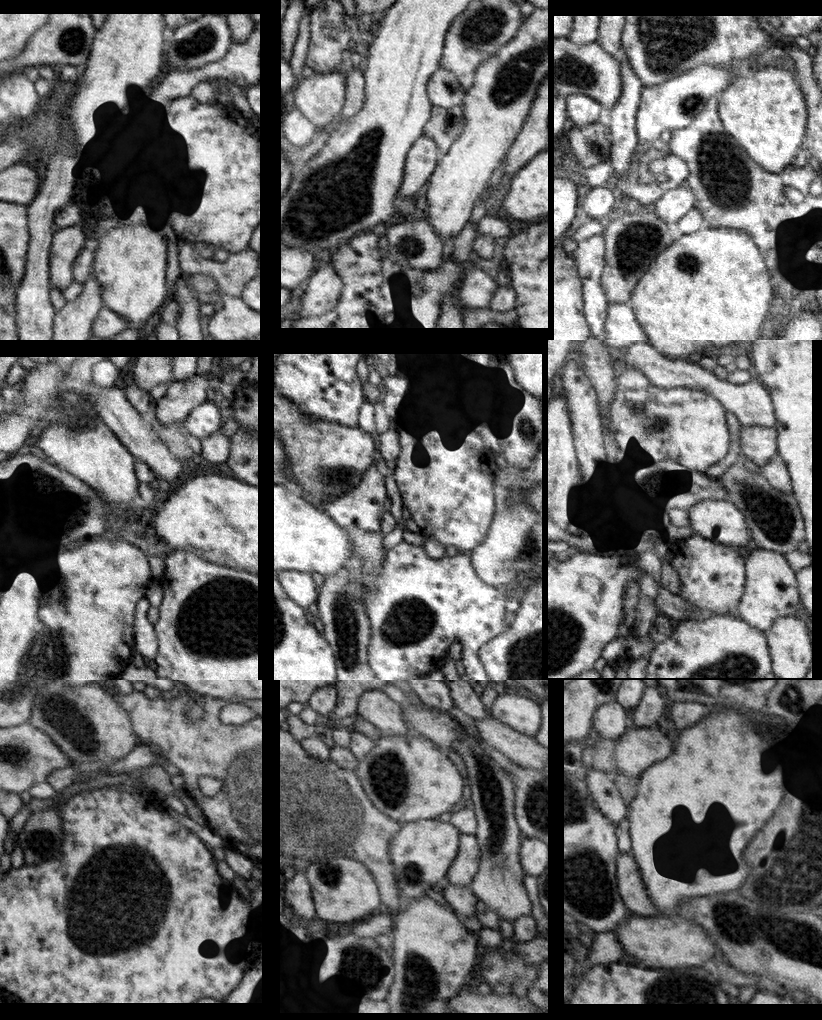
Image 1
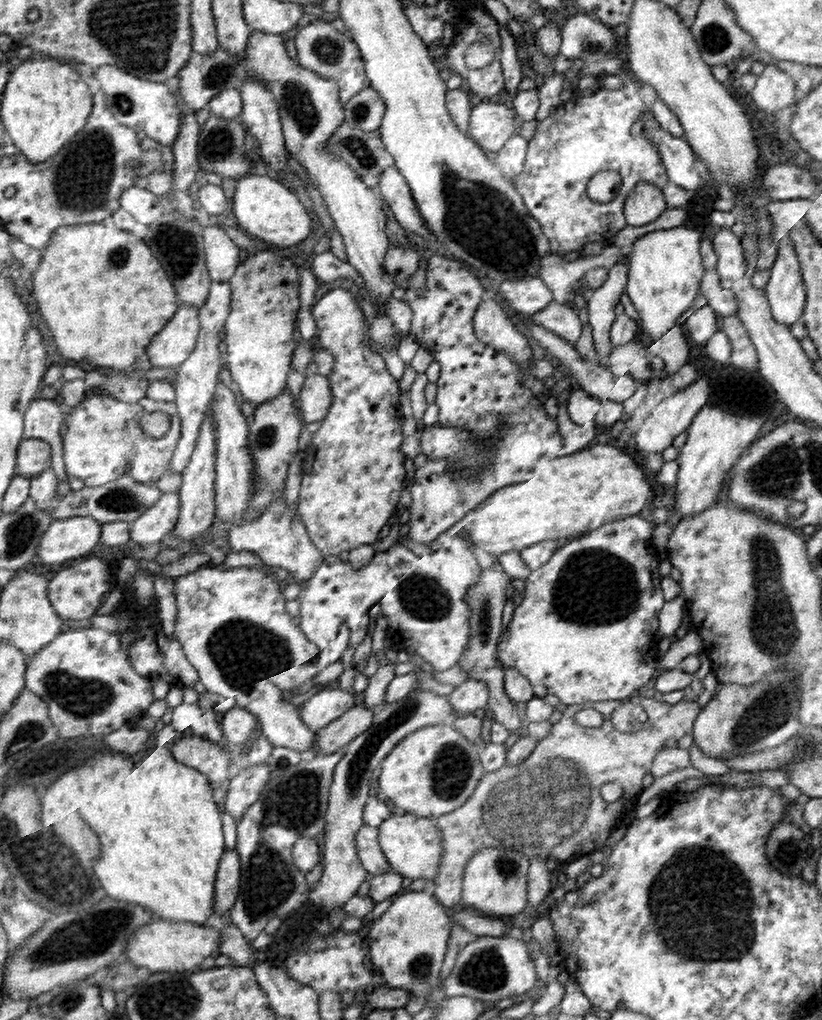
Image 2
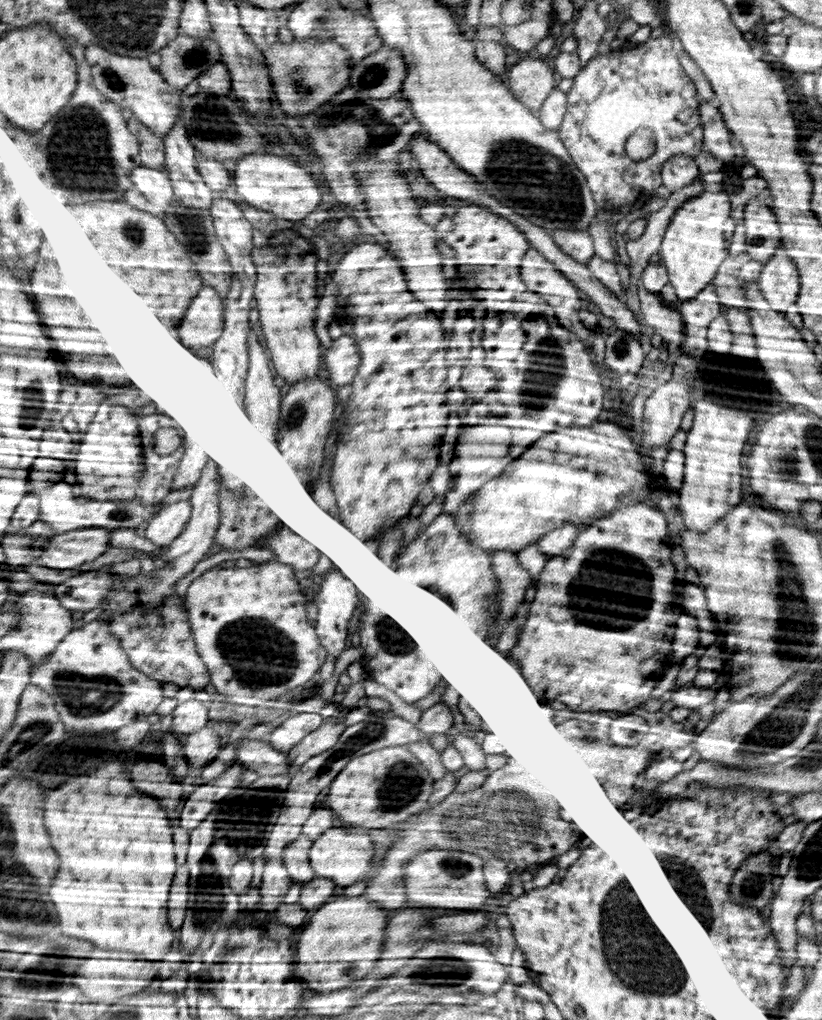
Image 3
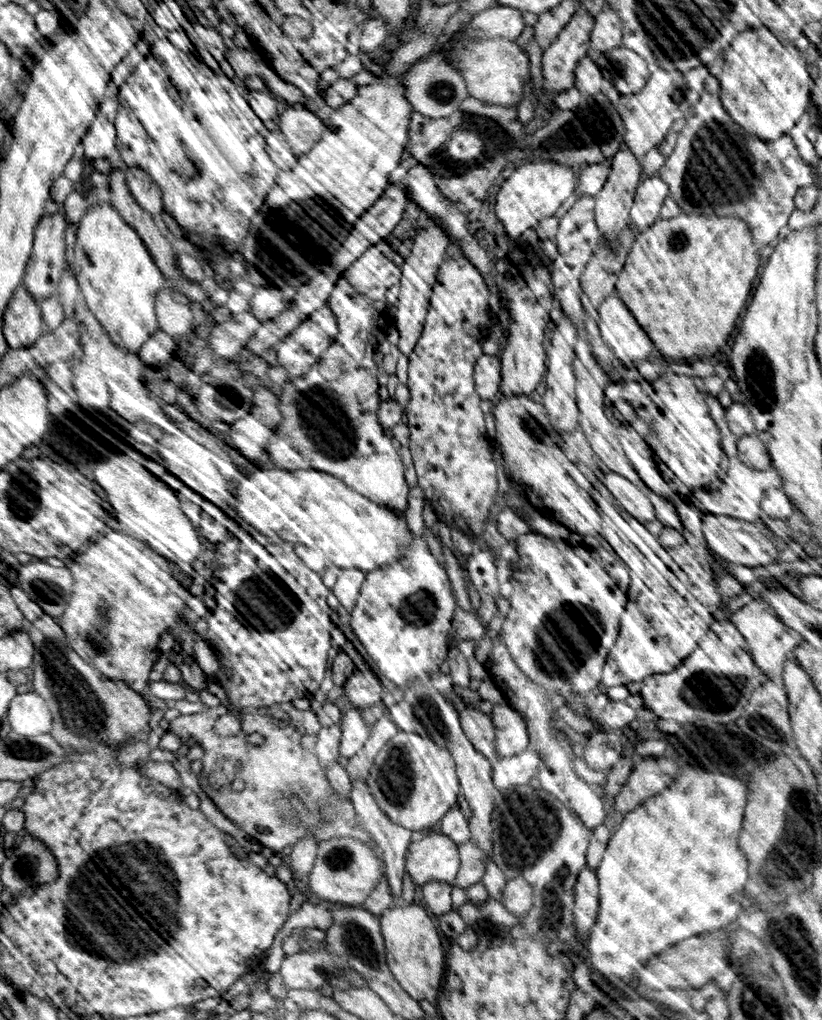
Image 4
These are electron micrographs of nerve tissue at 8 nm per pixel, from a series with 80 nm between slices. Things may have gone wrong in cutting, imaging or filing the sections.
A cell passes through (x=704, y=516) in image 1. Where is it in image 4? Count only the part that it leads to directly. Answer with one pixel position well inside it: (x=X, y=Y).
(x=741, y=543)

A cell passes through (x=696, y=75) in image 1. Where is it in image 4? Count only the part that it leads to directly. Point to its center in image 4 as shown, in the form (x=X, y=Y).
(x=648, y=117)

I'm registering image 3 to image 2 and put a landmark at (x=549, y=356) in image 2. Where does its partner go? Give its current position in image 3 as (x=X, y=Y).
(x=592, y=301)

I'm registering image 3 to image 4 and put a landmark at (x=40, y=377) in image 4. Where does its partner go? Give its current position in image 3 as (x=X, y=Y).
(x=764, y=329)

